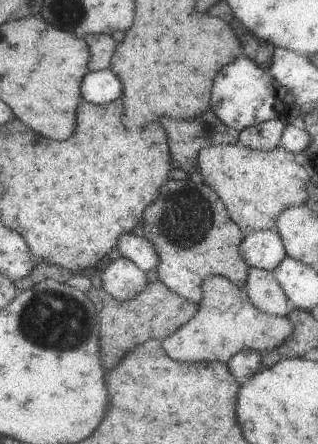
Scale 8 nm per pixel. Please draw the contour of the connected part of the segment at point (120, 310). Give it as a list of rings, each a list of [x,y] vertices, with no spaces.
[[[160,279],[151,282],[135,298],[130,300],[118,300],[104,287],[90,289],[88,294],[91,299],[101,307],[101,343],[105,343],[105,365],[107,369],[117,367],[123,357],[133,348],[140,346],[149,340],[164,340],[176,333],[180,327],[192,321],[200,310],[200,304],[185,299],[170,287],[167,287]]]

